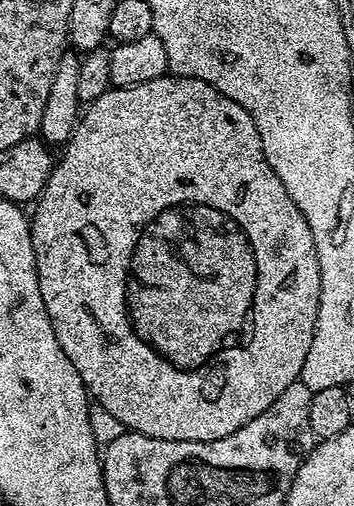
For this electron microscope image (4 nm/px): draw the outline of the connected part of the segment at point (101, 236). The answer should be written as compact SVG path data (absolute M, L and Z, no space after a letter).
M167 75L160 79L148 79L148 83L136 83L132 87L111 87L100 99L89 102L81 110L78 124L74 126L72 135L66 140L60 156L54 162L54 170L50 178L42 188L42 194L37 197L33 206L34 213L30 217L30 234L32 235L32 251L36 255L36 271L40 279L40 295L44 295L44 307L48 311L48 319L52 323L52 331L56 331L56 343L68 355L72 367L76 367L76 375L84 383L87 394L92 398L93 404L98 405L110 417L115 417L122 424L123 430L148 435L152 439L164 439L165 441L215 441L224 439L224 435L232 435L232 431L240 431L244 423L252 423L260 411L268 411L293 381L302 376L304 359L308 359L312 347L312 335L316 331L318 322L318 308L320 307L320 259L316 255L316 243L312 243L312 231L304 219L302 209L296 207L292 195L284 191L284 183L272 171L268 159L264 155L264 143L260 143L260 131L256 131L256 123L252 123L252 115L240 107L240 103L232 103L228 95L216 91L208 83L204 83L199 77L176 77Z

